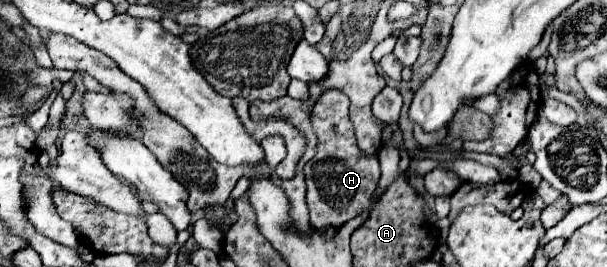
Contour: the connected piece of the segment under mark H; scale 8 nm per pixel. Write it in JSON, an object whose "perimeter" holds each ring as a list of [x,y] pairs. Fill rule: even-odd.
{"perimeter":[[[325,90],[311,110],[311,128],[317,136],[317,156],[305,164],[305,182],[307,182],[307,206],[311,214],[311,224],[321,230],[325,226],[341,226],[355,218],[363,208],[369,206],[369,200],[375,192],[379,180],[379,158],[361,154],[353,124],[347,116],[349,98],[339,90]]]}

